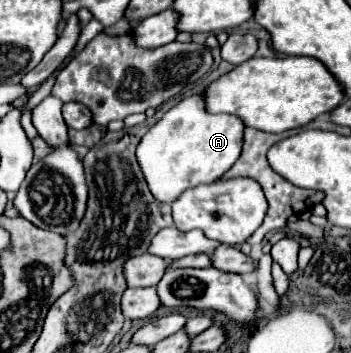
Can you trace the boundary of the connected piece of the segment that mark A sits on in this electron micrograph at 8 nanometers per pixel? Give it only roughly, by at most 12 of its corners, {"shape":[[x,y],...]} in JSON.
{"shape":[[204,91],[180,101],[138,145],[158,201],[220,179],[244,123],[210,115]]}

